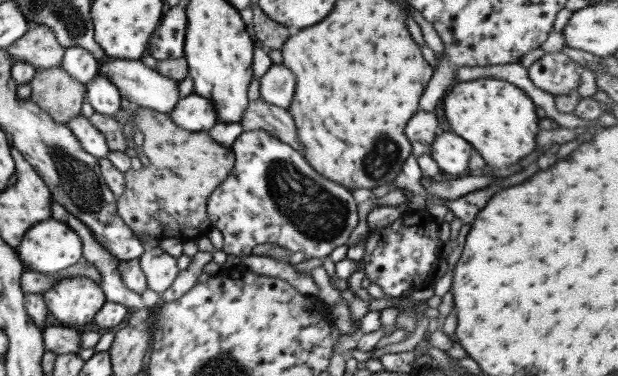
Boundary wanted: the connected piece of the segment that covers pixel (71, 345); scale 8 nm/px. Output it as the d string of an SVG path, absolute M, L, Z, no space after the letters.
M63 325L44 326L41 328L42 341L45 351L56 356L64 354L78 354L79 337L83 330L68 328Z

